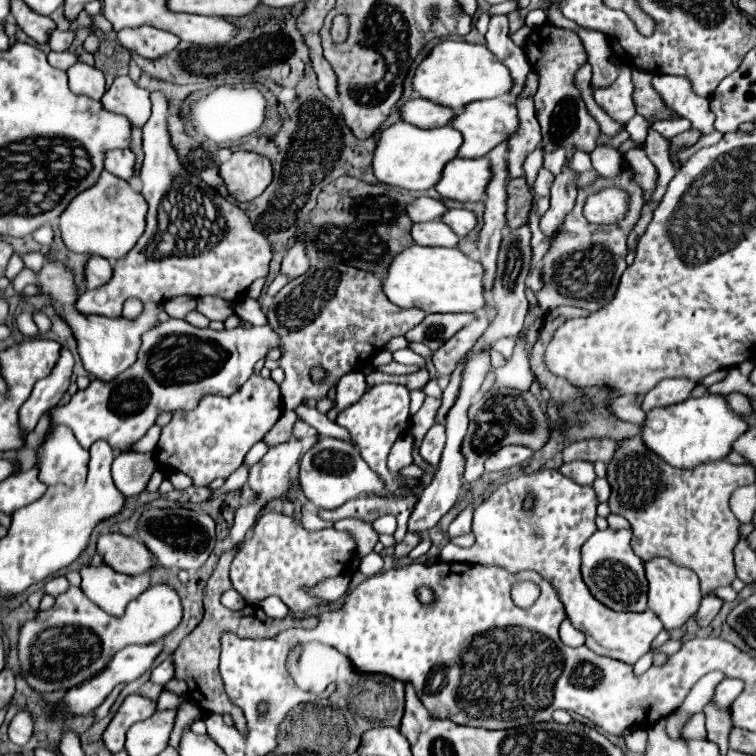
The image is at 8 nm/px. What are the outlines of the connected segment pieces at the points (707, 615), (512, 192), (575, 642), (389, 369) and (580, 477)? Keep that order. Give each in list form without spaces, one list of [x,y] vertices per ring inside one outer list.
[[[703,596],[701,600],[701,606],[699,606],[699,612],[697,612],[697,622],[701,626],[709,626],[711,620],[717,616],[717,612],[721,610],[723,606],[723,600],[717,598],[717,596]]]
[[[523,176],[509,180],[507,184],[507,224],[509,228],[517,228],[527,222],[531,200],[533,196]]]
[[[567,618],[561,622],[559,636],[561,636],[561,640],[563,640],[567,646],[581,646],[583,640],[585,640],[585,636],[583,636],[579,630],[575,630]]]
[[[391,362],[391,364],[387,364],[387,366],[383,366],[383,368],[379,368],[379,370],[383,370],[383,372],[387,372],[387,374],[409,374],[409,372],[415,372],[415,370],[419,370],[417,366],[405,366],[405,364],[399,364],[399,362]]]
[[[569,462],[569,464],[563,464],[559,468],[559,472],[563,472],[565,476],[569,476],[575,482],[593,484],[597,480],[597,474],[593,470],[593,464],[589,464],[589,462]]]

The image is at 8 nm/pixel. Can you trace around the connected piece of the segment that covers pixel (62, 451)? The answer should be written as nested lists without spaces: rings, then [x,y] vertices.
[[[53,426],[51,430],[47,430],[41,444],[35,448],[35,466],[39,468],[39,480],[47,486],[55,486],[55,484],[75,486],[85,482],[87,464],[89,464],[89,450],[77,444],[73,432],[67,426]]]

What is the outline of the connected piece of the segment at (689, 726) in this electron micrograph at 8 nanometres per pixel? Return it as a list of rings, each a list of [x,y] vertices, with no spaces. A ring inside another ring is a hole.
[[[695,714],[683,728],[683,738],[707,738],[707,730],[705,730],[705,716],[703,714]]]

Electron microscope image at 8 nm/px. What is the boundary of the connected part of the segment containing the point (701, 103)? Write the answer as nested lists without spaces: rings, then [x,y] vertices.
[[[653,76],[653,88],[681,116],[691,120],[693,127],[706,136],[714,131],[715,116],[709,110],[709,100],[693,94],[691,84],[679,76]]]

